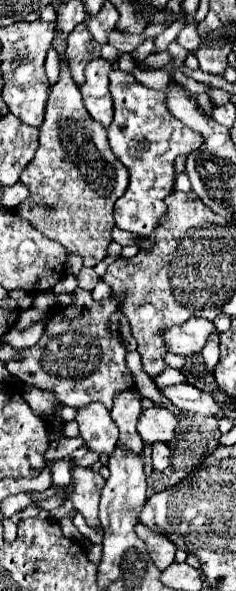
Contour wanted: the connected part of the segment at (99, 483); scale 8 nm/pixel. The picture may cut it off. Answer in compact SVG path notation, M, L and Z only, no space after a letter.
M76 467L72 471L72 481L74 489L68 489L68 499L74 503L76 511L84 515L86 523L92 529L100 529L100 519L98 519L98 503L100 503L100 493L104 487L104 479L100 473L94 473L92 469Z

